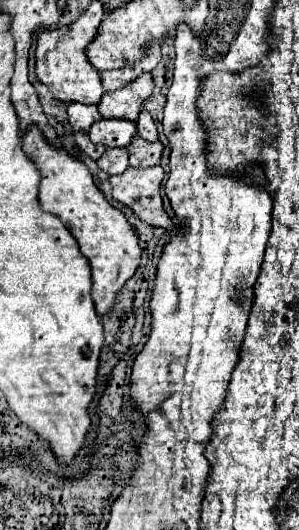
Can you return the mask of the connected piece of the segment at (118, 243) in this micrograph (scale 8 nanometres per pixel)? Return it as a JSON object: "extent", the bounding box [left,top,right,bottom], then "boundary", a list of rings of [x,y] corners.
{"extent":[23,124,141,316],"boundary":[[[31,124],[29,132],[25,132],[23,136],[23,150],[41,170],[41,186],[39,186],[41,208],[57,216],[65,224],[65,228],[79,242],[81,254],[89,260],[93,276],[91,296],[95,302],[95,312],[103,316],[111,310],[115,296],[125,284],[125,280],[129,280],[139,268],[141,248],[137,234],[123,216],[123,212],[113,208],[99,192],[89,174],[89,168],[83,162],[69,156],[63,148],[51,146],[35,124]]]}

